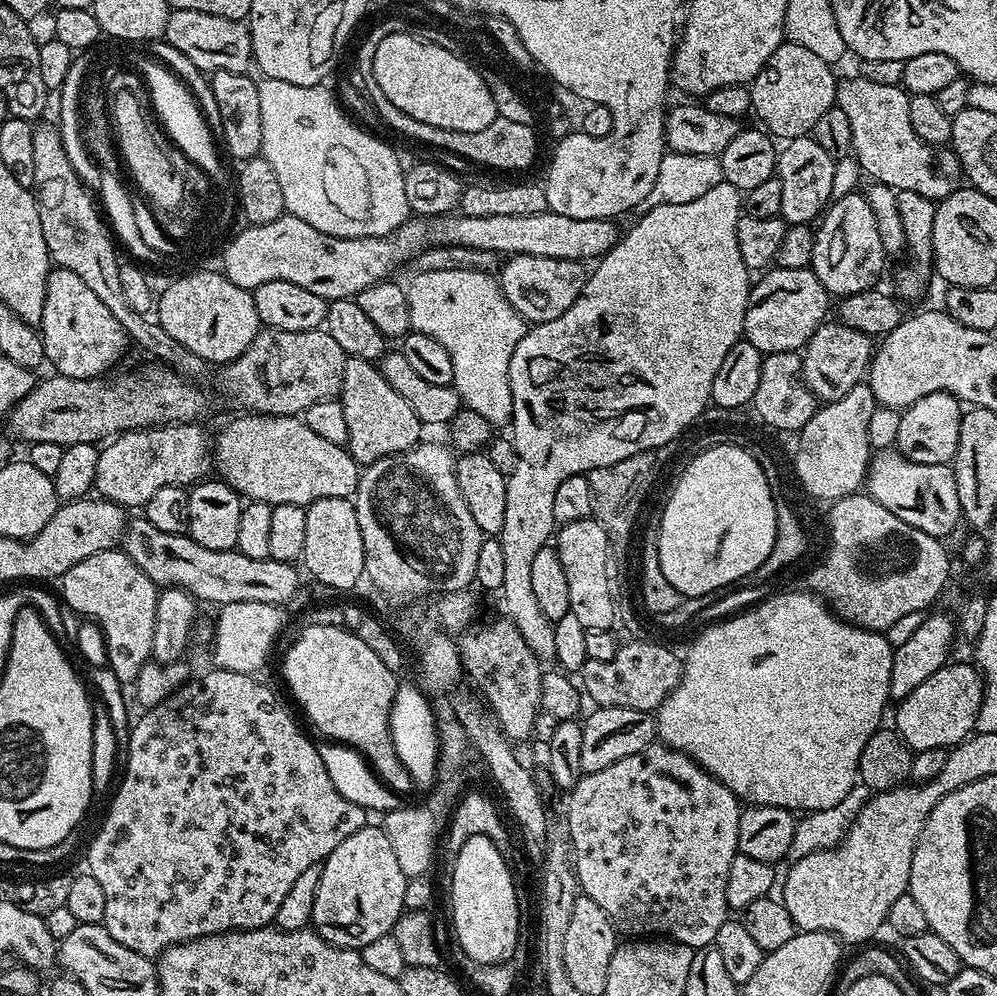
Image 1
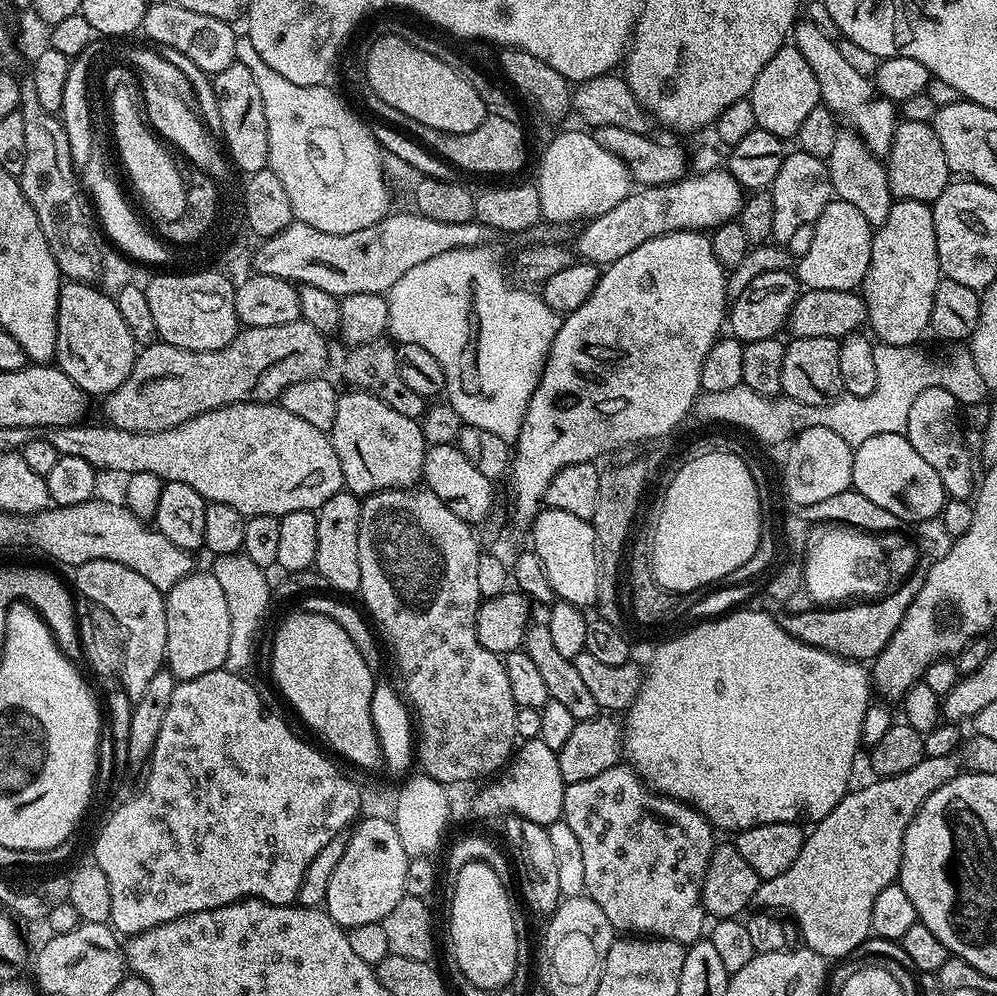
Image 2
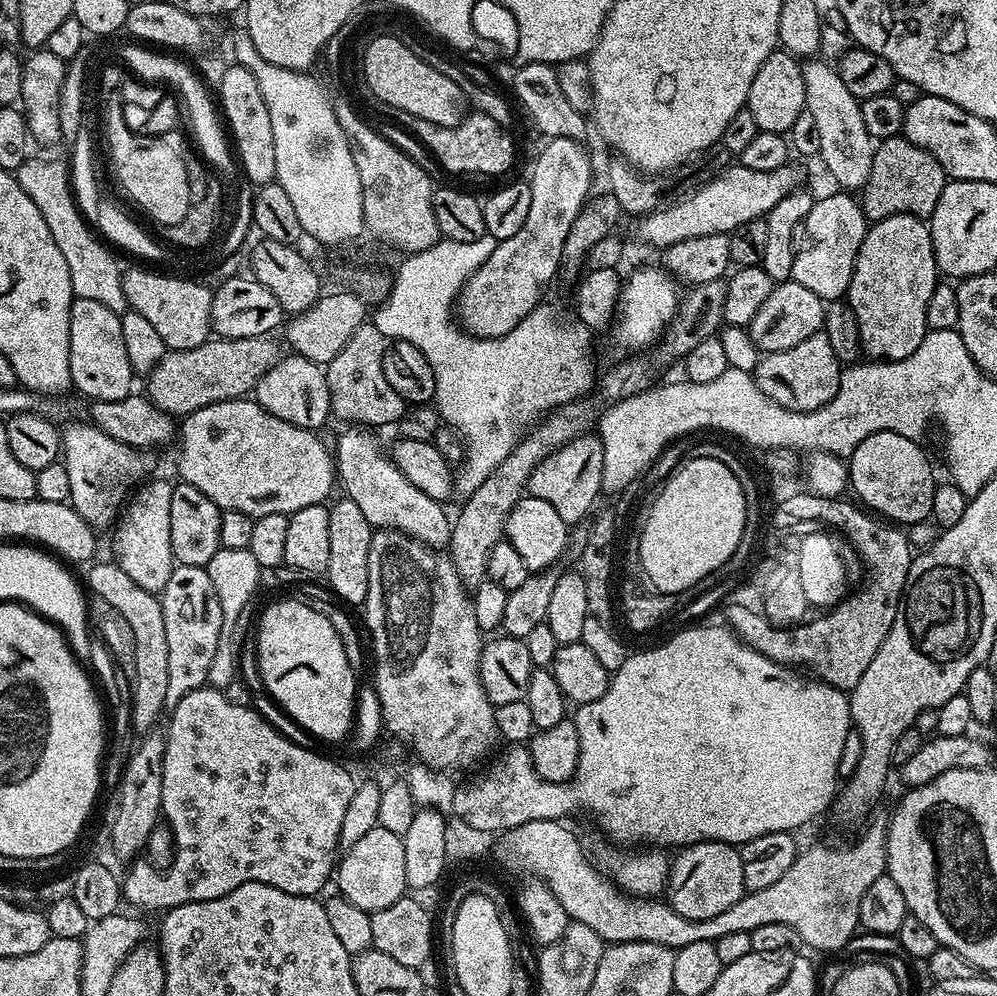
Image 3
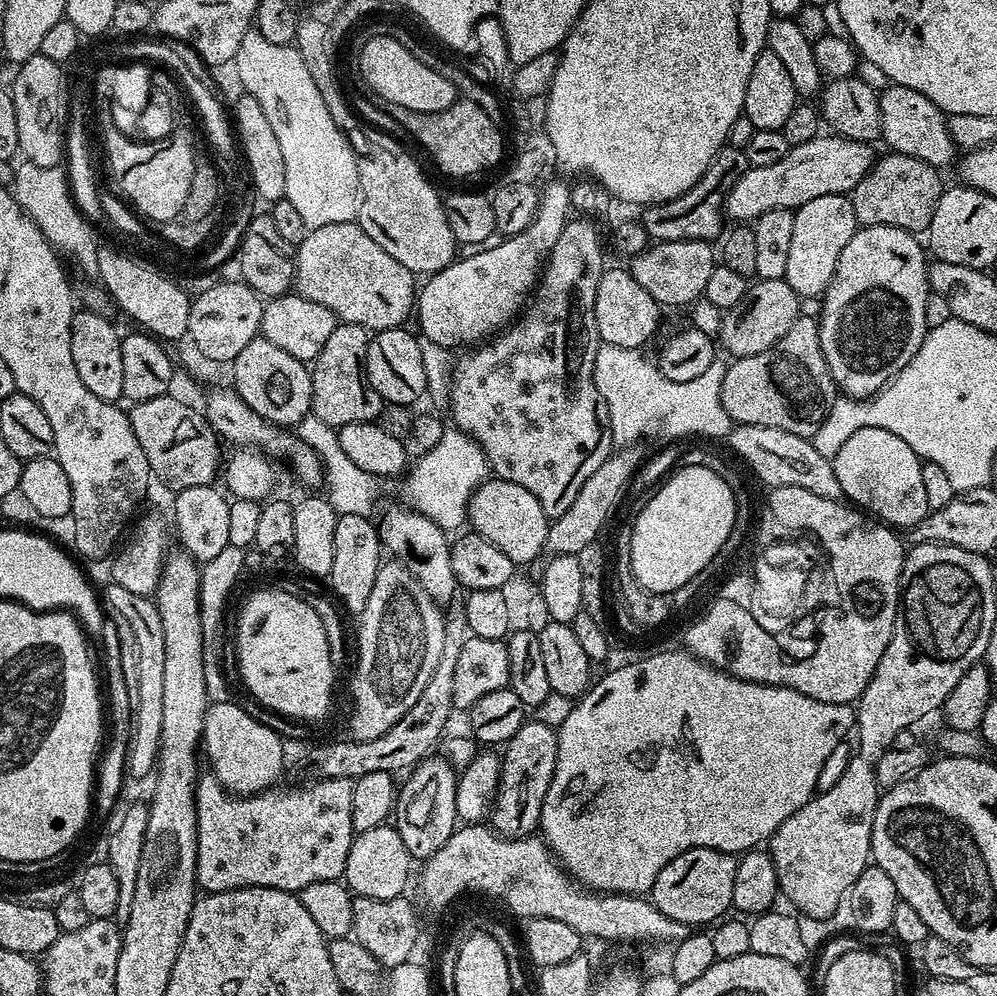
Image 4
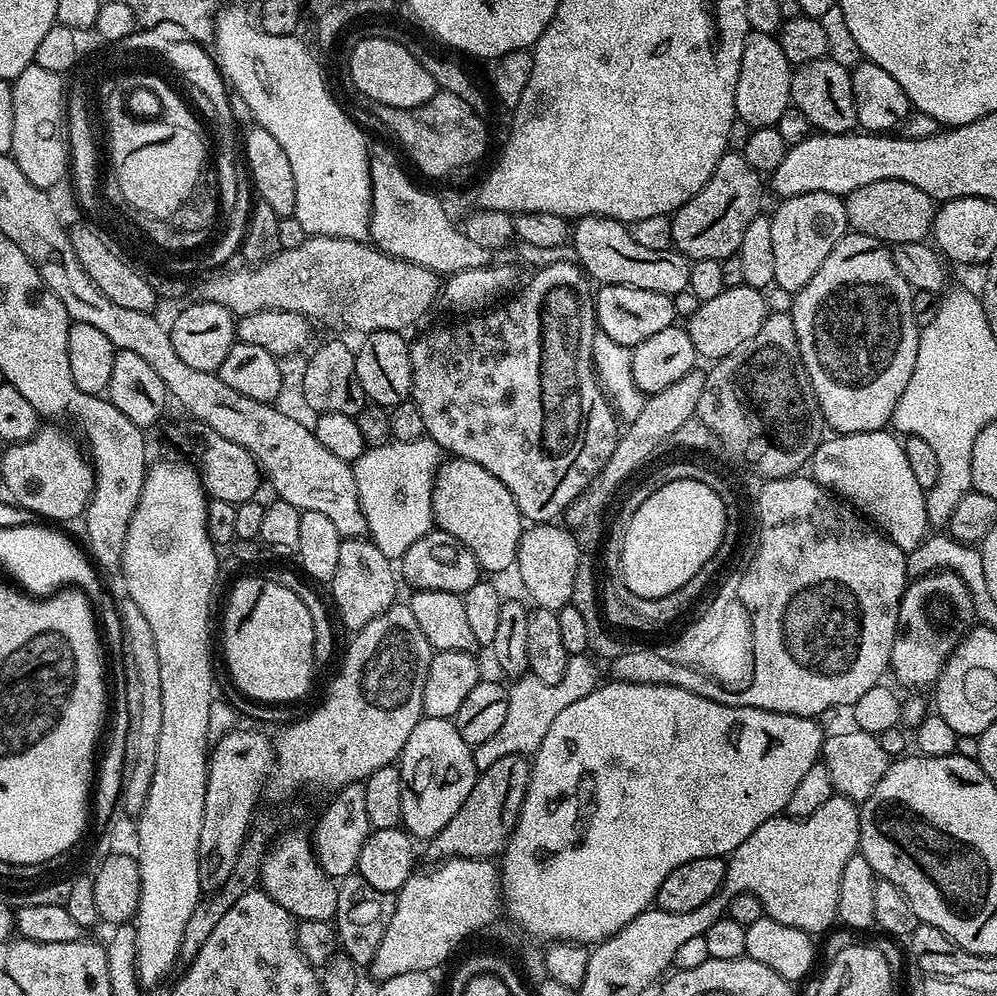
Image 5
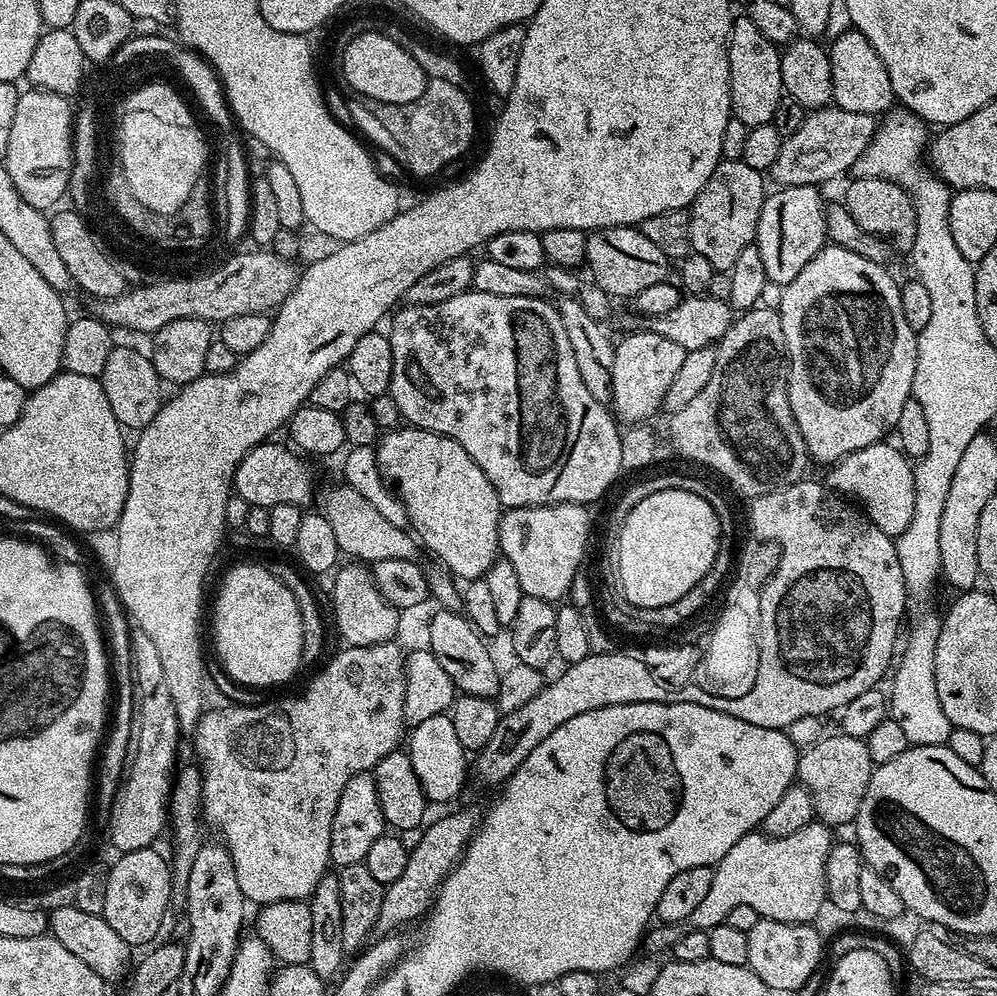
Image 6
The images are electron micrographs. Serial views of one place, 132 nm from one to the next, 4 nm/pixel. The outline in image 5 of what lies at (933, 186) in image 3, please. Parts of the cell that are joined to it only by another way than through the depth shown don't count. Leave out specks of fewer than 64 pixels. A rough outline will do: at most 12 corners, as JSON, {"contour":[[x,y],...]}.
{"contour":[[901,180],[846,197],[849,225],[889,245],[927,241],[934,201]]}

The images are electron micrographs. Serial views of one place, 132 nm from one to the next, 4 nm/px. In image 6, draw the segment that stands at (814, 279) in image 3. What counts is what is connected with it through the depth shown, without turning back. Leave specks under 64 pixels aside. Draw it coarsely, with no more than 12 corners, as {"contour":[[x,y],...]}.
{"contour":[[817,185],[764,197],[754,243],[786,285],[826,247]]}

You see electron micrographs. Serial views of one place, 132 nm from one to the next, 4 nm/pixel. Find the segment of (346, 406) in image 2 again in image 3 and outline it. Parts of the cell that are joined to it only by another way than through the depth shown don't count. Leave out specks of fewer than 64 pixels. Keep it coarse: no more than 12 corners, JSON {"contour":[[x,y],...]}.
{"contour":[[348,426],[334,465],[373,529],[449,543],[445,505],[422,494],[375,431]]}

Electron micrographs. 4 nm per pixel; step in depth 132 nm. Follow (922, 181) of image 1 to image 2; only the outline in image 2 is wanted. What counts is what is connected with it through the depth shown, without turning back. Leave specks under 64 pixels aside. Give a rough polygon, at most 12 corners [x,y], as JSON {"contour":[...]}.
{"contour":[[819,23],[795,25],[794,47],[821,101],[887,157],[897,105],[842,58]]}

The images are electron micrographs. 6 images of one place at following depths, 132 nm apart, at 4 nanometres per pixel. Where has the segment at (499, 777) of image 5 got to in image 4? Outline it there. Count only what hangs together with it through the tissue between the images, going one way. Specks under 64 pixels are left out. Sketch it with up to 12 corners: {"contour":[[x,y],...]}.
{"contour":[[528,718],[503,745],[490,827],[539,829],[557,729]]}

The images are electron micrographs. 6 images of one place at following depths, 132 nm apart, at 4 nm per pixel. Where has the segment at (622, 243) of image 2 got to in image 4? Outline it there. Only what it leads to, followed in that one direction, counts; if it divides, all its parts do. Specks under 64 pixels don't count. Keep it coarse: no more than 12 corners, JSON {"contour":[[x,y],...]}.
{"contour":[[821,134],[782,162],[749,167],[726,212],[766,210],[851,194],[872,169],[873,145]]}

